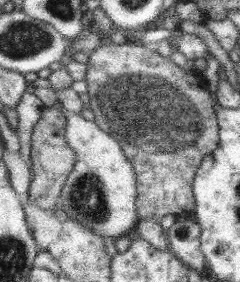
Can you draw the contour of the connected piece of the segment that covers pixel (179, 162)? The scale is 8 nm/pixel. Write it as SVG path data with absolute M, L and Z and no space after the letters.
M134 43L125 44L109 44L101 45L88 53L89 60L87 63L86 83L88 85L87 94L85 96L86 104L94 112L94 121L100 129L103 129L108 135L116 138L116 142L120 143L124 156L128 158L134 172L136 172L136 189L138 189L138 197L136 197L136 214L140 220L150 219L160 224L164 216L173 215L181 217L192 215L196 207L194 201L193 183L196 171L200 169L200 163L204 161L204 157L212 154L218 147L219 143L219 125L217 124L217 115L215 112L216 100L212 100L211 93L208 91L208 86L202 77L202 72L193 71L186 72L178 65L174 64L172 59L164 58L159 52L152 52L149 46L136 45Z

